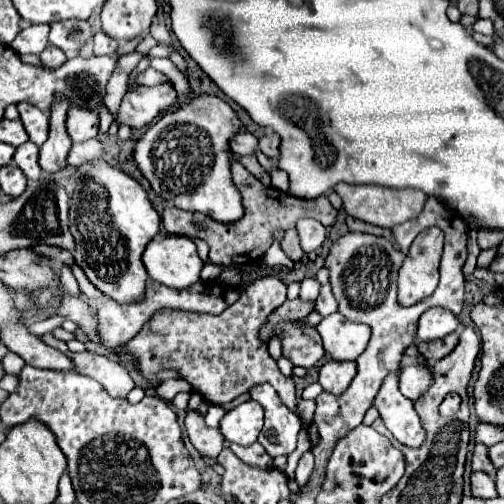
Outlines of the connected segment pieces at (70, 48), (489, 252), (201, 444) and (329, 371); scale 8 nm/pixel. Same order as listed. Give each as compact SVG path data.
M62 20L54 22L50 30L50 44L66 54L78 54L78 50L94 36L94 28L86 20Z
M498 246L482 250L477 258L477 267L487 268L497 256Z
M188 410L184 426L186 426L186 434L188 434L190 442L194 444L194 448L200 454L208 454L208 456L216 458L222 452L224 436L220 434L218 428L208 428L204 422L204 416L200 412Z
M328 360L320 368L320 384L324 392L340 396L356 376L356 362L334 362Z

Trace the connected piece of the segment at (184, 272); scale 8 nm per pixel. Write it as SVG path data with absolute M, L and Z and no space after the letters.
M186 236L154 238L142 256L148 276L168 288L190 288L200 280L204 262L198 258L196 246Z

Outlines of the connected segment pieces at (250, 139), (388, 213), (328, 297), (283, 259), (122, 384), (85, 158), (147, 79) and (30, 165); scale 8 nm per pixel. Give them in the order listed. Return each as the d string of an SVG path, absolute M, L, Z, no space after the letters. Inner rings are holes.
M240 132L238 136L234 136L234 140L230 144L232 144L232 152L236 156L250 156L250 154L256 154L258 138L250 132Z
M336 184L334 190L338 192L338 196L342 198L344 210L346 214L374 224L374 226L382 226L382 228L394 228L406 220L416 218L426 202L426 194L406 188L406 190L394 190L394 188L378 188L378 186L350 186L350 184Z
M326 284L326 286L320 288L320 296L318 296L318 300L316 300L314 312L320 312L322 318L324 318L324 316L328 316L328 314L332 314L332 312L336 312L336 310L338 310L338 302L336 302L336 298L332 296L330 284Z
M272 244L266 250L266 254L262 258L262 264L266 264L266 266L285 266L290 270L294 268L294 262L282 252L280 244Z
M50 332L42 336L44 342L48 342L50 346L54 346L56 350L60 350L62 354L66 354L72 362L74 362L74 368L94 380L98 380L106 392L114 398L126 398L126 394L136 386L134 380L130 378L128 374L128 368L108 356L100 356L100 354L94 354L94 352L70 352L66 342L62 340L56 340Z
M95 138L83 143L72 144L70 156L68 156L68 164L74 167L80 167L82 165L77 164L85 164L92 161L98 164L103 157L103 152L103 144Z
M148 68L144 74L140 74L140 76L138 76L138 83L144 86L168 84L168 82L170 82L170 78L168 78L166 74L162 74L162 72L158 72L158 70L154 70L154 68Z
M26 142L26 144L18 146L16 154L14 154L14 162L26 174L26 178L30 178L30 180L42 178L42 168L38 164L38 146L34 142Z

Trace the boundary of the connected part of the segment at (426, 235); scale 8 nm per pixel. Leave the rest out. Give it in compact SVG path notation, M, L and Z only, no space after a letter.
M440 228L420 232L398 272L398 304L412 306L430 296L439 283L444 234Z

